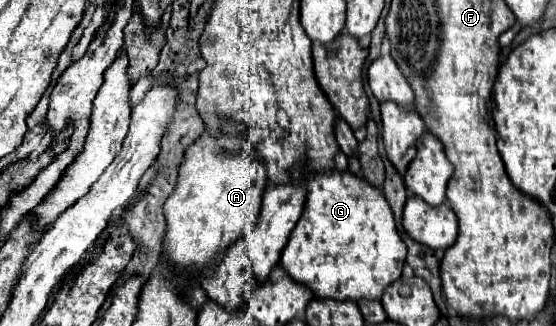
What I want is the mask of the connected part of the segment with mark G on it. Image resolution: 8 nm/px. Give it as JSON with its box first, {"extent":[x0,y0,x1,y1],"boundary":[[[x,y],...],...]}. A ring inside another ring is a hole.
{"extent":[280,170,406,300],"boundary":[[[328,170],[310,178],[304,212],[296,228],[292,230],[290,240],[282,250],[282,258],[280,258],[280,264],[294,280],[306,284],[318,298],[380,300],[384,286],[392,284],[396,278],[402,276],[404,260],[406,260],[406,244],[402,242],[396,230],[390,204],[386,202],[384,194],[378,188],[374,188],[364,178],[348,170],[346,172]]]}

